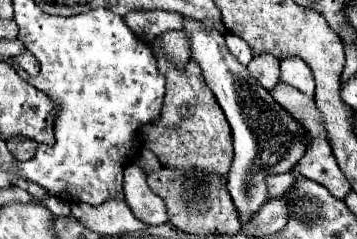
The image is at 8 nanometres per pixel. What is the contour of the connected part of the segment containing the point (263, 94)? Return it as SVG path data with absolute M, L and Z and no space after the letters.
M188 16L184 18L182 32L188 34L192 60L200 66L208 88L214 92L230 122L234 138L234 162L228 176L228 192L240 212L242 222L248 222L250 216L266 204L264 178L270 174L290 172L294 164L304 156L304 130L284 108L278 106L270 92L264 90L254 80L254 76L250 76L248 68L230 54L220 32L208 32L202 22Z

